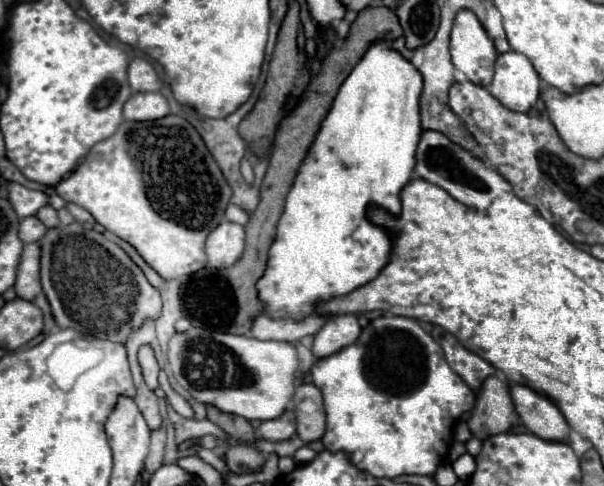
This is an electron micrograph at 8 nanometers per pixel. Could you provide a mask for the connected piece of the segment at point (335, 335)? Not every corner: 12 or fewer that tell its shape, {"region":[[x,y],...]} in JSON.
{"region":[[354,315],[330,317],[314,335],[312,353],[322,359],[360,335]]}

